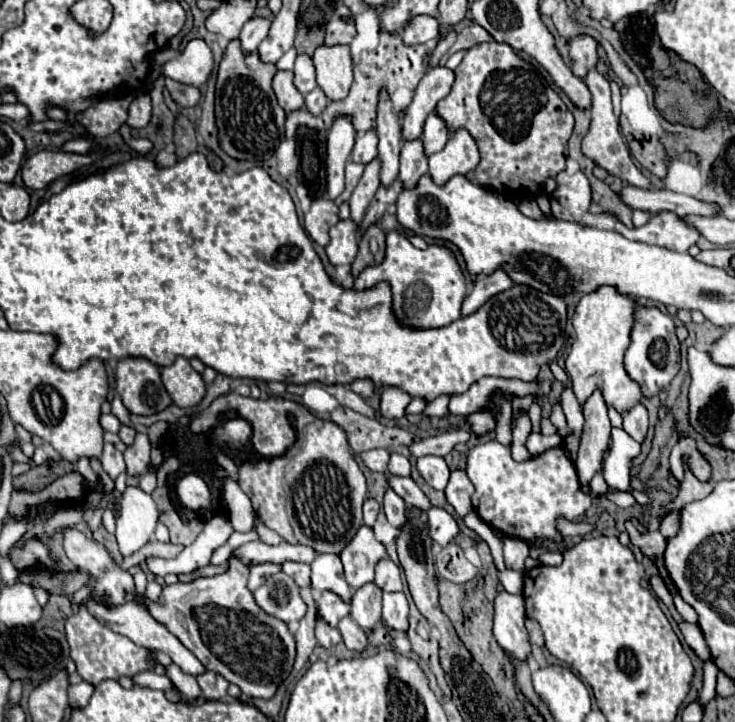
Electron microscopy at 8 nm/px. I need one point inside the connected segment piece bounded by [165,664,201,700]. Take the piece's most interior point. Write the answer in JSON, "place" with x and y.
{"place":[186,684]}

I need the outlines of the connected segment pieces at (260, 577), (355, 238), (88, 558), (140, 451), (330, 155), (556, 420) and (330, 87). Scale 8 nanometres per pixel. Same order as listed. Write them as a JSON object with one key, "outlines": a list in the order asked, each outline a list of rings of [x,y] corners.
{"outlines":[[[[261,562],[261,564],[251,564],[251,576],[249,576],[249,590],[257,590],[271,574],[279,572],[281,564],[273,562]]],[[[351,218],[339,220],[331,228],[331,242],[325,248],[329,262],[335,266],[351,264],[357,254],[357,244],[359,244],[359,226]]],[[[65,530],[65,554],[67,558],[77,564],[79,570],[89,572],[97,584],[93,596],[109,602],[109,604],[123,604],[127,592],[135,592],[133,576],[121,570],[99,542],[87,538],[79,530]]],[[[137,432],[135,442],[123,452],[125,456],[125,464],[127,464],[127,474],[141,474],[149,470],[149,438],[145,432]]],[[[337,116],[327,134],[327,194],[335,200],[345,186],[345,162],[353,152],[357,130],[351,116]]],[[[555,406],[555,408],[553,408],[553,414],[551,414],[551,422],[553,422],[553,424],[559,428],[559,434],[561,434],[561,436],[567,436],[567,434],[569,434],[561,406]]],[[[321,44],[313,54],[317,70],[317,84],[323,88],[329,100],[341,100],[347,96],[353,80],[353,58],[349,46]]]]}

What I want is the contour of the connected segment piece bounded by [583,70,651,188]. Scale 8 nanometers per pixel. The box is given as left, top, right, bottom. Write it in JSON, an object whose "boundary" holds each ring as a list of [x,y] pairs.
{"boundary":[[[589,70],[583,76],[583,82],[589,86],[591,94],[593,94],[593,106],[591,106],[591,128],[587,132],[587,136],[583,138],[583,154],[593,158],[601,168],[605,168],[609,174],[621,178],[625,184],[637,186],[637,188],[649,188],[651,182],[635,168],[635,164],[629,158],[629,150],[623,144],[623,138],[619,134],[619,122],[617,116],[613,114],[613,106],[611,106],[611,90],[609,90],[609,82],[597,72],[597,70]]]}

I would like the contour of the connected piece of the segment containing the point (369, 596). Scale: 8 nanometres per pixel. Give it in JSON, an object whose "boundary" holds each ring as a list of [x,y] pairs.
{"boundary":[[[369,582],[355,590],[351,600],[351,616],[365,630],[371,632],[377,622],[381,622],[381,588],[375,582]]]}

